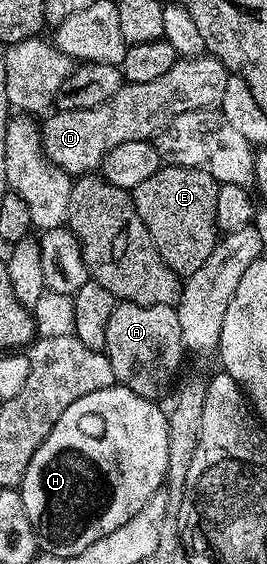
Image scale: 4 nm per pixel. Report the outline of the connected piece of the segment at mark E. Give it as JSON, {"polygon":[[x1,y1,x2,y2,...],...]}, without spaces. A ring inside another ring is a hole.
{"polygon":[[164,164,149,179,143,183,137,183,133,191,133,200,137,215,141,215,141,223,149,231,161,259,174,273,179,274,180,278,186,279,209,259,209,255,215,250,217,244,217,195,219,194,220,182,213,179,211,173,204,169,190,169,180,165]]}

